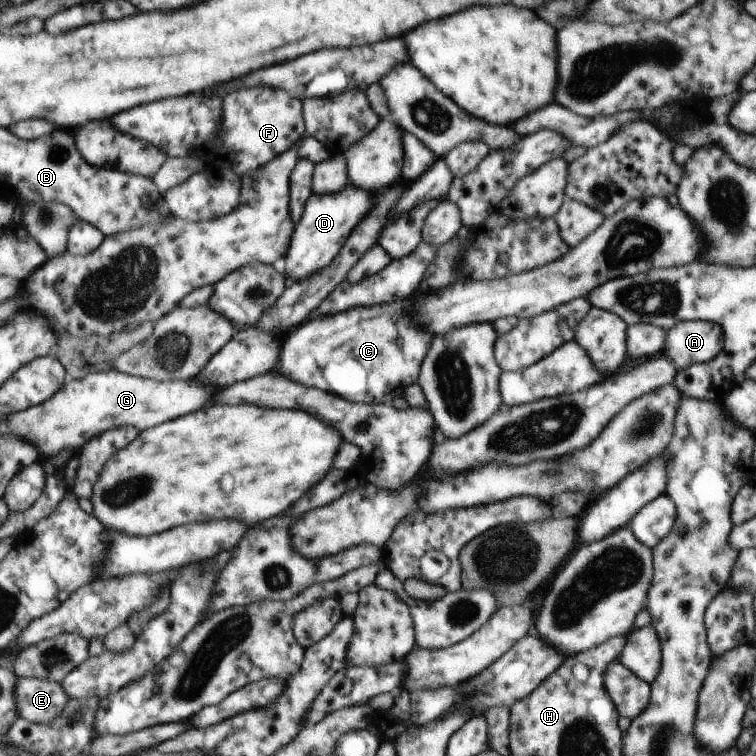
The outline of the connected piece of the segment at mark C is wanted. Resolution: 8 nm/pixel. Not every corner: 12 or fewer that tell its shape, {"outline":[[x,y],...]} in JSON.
{"outline":[[406,304],[288,334],[274,372],[390,404],[432,342]]}

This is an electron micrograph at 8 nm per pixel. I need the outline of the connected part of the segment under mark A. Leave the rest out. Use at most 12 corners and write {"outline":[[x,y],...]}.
{"outline":[[710,320],[679,321],[660,353],[676,370],[710,362],[724,346]]}

